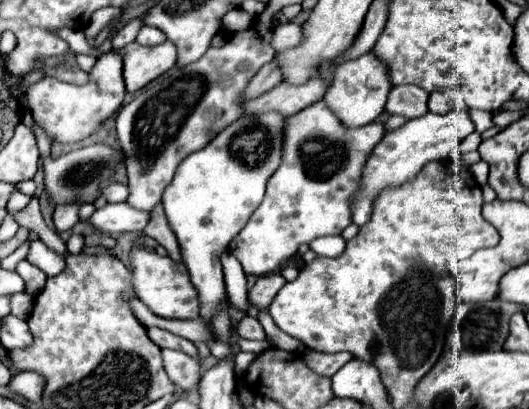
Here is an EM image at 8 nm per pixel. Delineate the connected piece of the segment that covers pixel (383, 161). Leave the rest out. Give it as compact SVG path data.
M449 110L447 114L433 114L427 112L415 120L407 120L397 130L391 130L385 134L385 138L377 144L371 158L367 160L365 172L363 172L363 190L353 202L353 222L357 226L363 226L369 222L373 212L373 200L375 196L389 186L401 186L407 180L411 180L419 168L423 168L427 162L433 160L447 160L451 150L455 150L471 132L475 132L475 124L471 120L469 110Z

